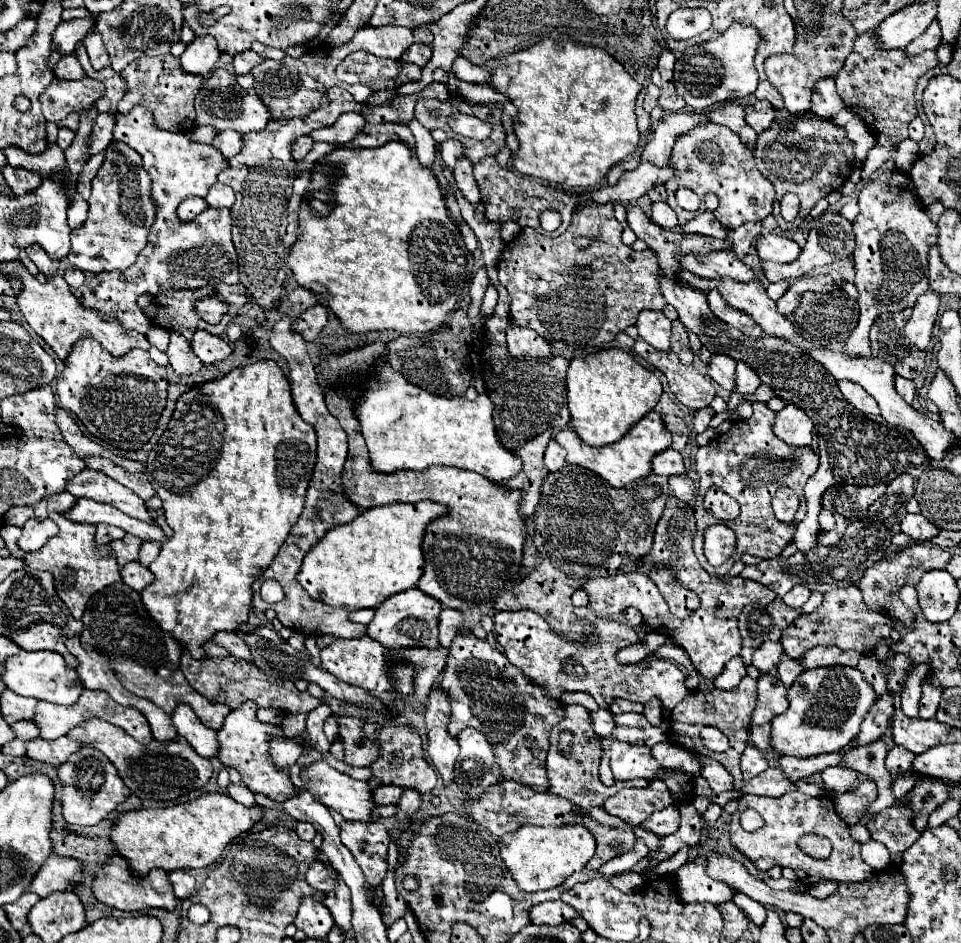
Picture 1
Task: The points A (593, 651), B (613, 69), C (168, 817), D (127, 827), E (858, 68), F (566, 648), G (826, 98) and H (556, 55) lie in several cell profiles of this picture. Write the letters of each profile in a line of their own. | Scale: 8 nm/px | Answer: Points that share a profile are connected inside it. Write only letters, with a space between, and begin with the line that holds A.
A F
B H
C D
E
G

